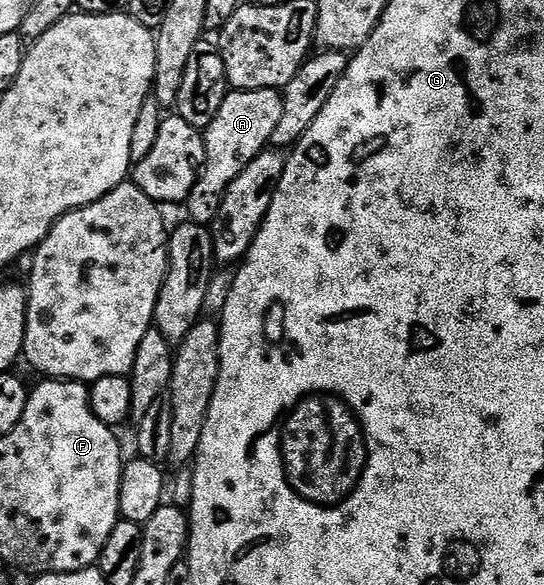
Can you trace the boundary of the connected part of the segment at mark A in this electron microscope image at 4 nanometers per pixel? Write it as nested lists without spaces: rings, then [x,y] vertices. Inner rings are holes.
[[[254,89],[253,91],[229,90],[222,101],[217,116],[203,132],[205,143],[205,159],[199,179],[193,186],[186,200],[186,208],[191,222],[211,225],[216,220],[222,199],[227,190],[240,173],[261,155],[271,144],[274,129],[278,129],[278,121],[282,121],[284,112],[284,96],[279,90]]]

